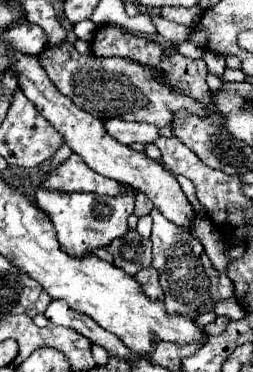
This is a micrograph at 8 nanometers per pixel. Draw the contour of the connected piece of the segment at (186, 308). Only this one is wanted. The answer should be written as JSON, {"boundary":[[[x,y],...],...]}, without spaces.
{"boundary":[[[158,209],[152,211],[152,219],[152,267],[160,273],[164,305],[170,315],[182,313],[190,319],[196,319],[200,313],[212,311],[218,301],[234,295],[234,283],[228,279],[226,273],[220,273],[212,267],[208,255],[204,253],[204,247],[194,237],[190,237],[186,229],[172,225],[166,217],[158,213]]]}

